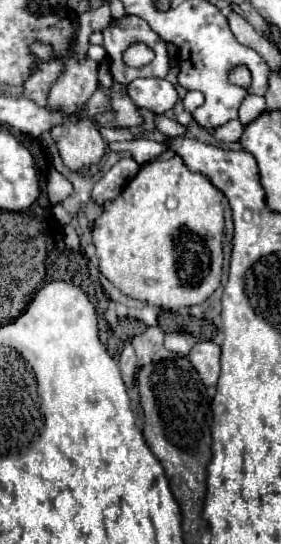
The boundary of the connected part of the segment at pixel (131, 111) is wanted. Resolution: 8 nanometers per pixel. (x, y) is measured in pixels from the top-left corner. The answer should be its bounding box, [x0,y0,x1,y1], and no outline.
[94,88,144,128]

